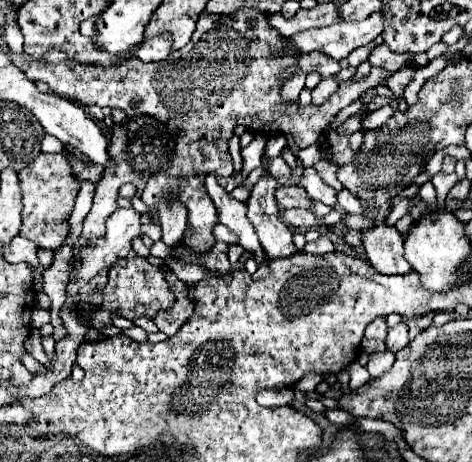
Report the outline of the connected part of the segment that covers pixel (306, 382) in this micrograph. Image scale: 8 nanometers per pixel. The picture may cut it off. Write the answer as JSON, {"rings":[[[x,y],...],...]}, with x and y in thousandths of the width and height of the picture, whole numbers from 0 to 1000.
{"rings":[[[655,807],[633,823],[625,835],[642,851],[663,848],[669,835],[684,825],[686,814],[669,807]]]}

